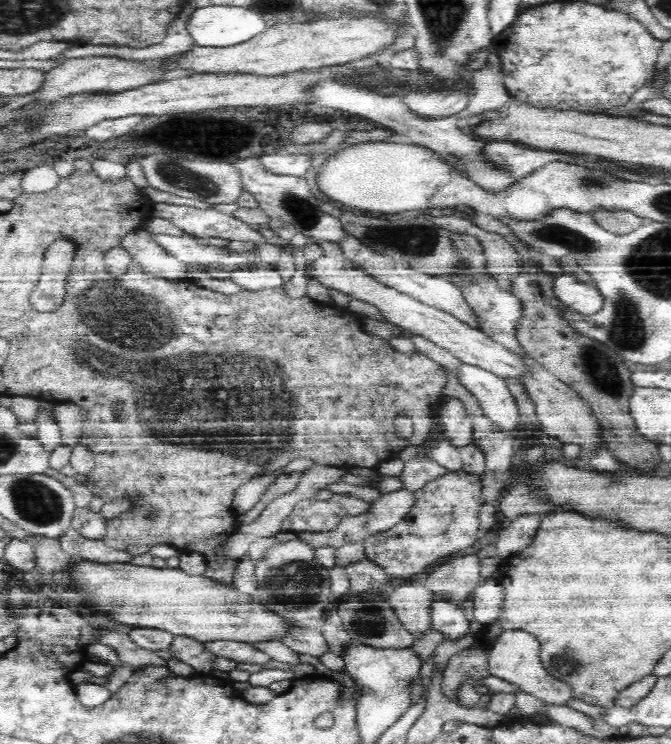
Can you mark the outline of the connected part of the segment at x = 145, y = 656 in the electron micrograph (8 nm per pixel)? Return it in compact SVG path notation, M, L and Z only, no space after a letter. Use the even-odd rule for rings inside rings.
M107 634L102 636L100 644L110 644L118 650L121 660L119 664L138 666L166 666L166 660L160 658L156 652L145 650L135 644L129 634Z

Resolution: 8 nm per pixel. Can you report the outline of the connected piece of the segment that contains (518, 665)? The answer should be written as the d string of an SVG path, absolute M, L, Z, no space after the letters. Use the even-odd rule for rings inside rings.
M509 630L498 634L494 638L488 654L491 674L522 686L524 693L542 697L546 702L562 705L567 698L574 694L568 683L550 675L540 659L540 648L540 642L528 632Z

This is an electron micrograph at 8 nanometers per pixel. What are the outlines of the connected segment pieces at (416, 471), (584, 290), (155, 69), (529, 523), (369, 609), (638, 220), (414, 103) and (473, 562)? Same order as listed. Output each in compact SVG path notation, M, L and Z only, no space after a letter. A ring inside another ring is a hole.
M439 416L432 417L430 420L430 431L427 432L425 439L418 446L415 455L404 463L403 471L400 474L404 488L413 491L422 490L426 484L438 480L451 470L440 464L436 459L432 459L432 450L442 444L445 440L444 424Z
M572 275L556 276L552 291L564 306L584 315L594 314L604 306L604 297L595 286L585 284Z
M180 54L165 59L129 59L120 56L84 56L83 58L68 59L66 64L55 67L48 72L46 84L40 88L40 95L36 100L48 101L59 96L68 96L75 92L96 90L104 92L116 92L146 86L166 78L181 76L186 72L178 65Z
M532 514L532 516L518 516L518 518L511 520L510 526L498 535L495 548L497 548L500 558L510 556L520 550L524 544L529 543L536 526L538 526L538 518L541 516Z
M384 592L358 593L353 595L350 600L340 602L337 614L343 621L345 632L348 632L354 645L374 650L410 651L415 644L414 636L400 625L386 598Z
M596 208L589 212L592 220L600 228L616 236L626 236L636 230L645 220L632 210L609 210L608 208Z
M418 92L403 99L405 110L422 120L442 120L458 117L466 108L470 96L446 95L452 92Z
M473 552L440 565L424 578L428 590L441 602L464 606L482 582L479 556Z

